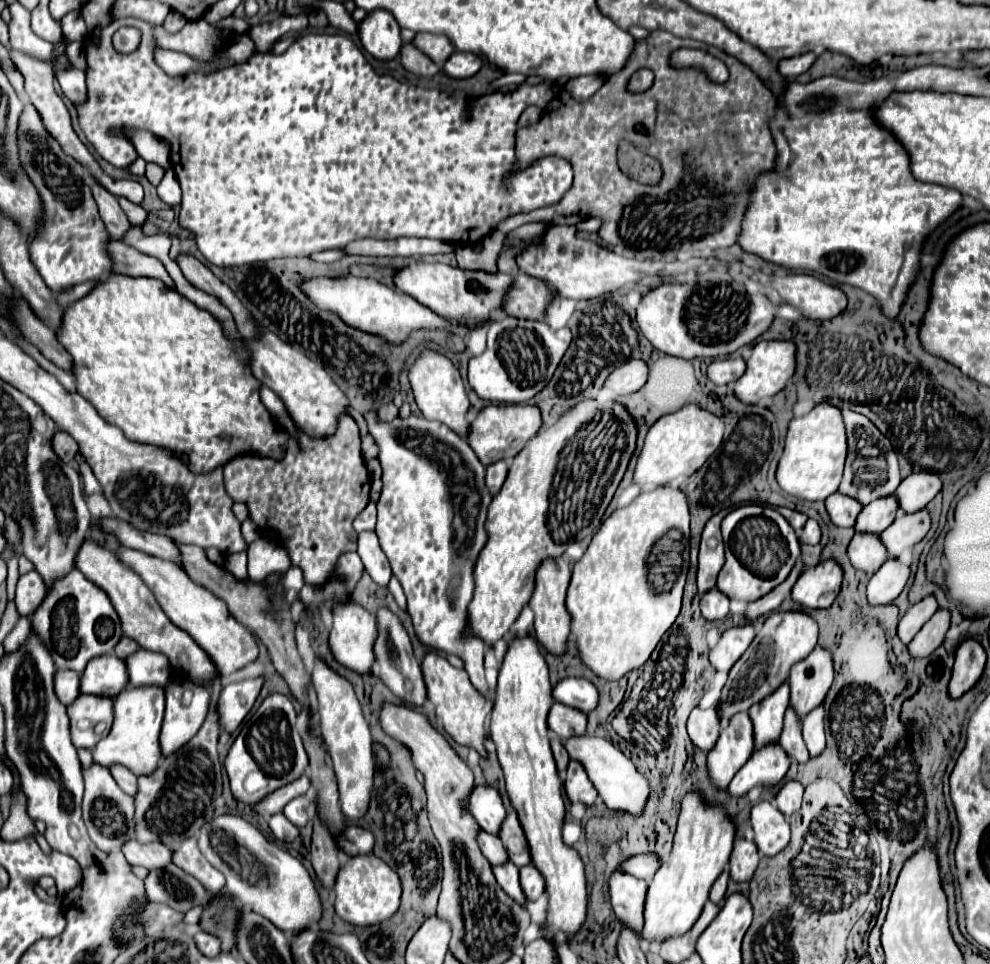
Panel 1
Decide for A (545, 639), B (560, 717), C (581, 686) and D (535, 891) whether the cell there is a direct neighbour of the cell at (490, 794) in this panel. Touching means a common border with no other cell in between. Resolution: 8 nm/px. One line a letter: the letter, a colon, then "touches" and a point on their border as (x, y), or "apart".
A: apart
B: apart
C: apart
D: apart

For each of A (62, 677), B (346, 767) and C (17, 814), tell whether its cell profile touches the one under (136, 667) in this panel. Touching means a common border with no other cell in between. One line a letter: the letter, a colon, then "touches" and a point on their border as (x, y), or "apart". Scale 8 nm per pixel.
A: apart
B: apart
C: apart

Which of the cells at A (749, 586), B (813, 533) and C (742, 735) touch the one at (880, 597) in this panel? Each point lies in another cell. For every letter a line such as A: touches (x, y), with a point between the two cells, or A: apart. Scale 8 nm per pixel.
A: apart
B: apart
C: apart

